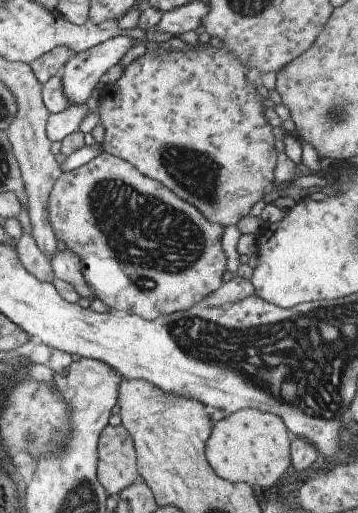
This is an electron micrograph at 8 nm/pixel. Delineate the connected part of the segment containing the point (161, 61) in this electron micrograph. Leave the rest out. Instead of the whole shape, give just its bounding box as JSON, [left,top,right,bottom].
[99,42,276,228]

